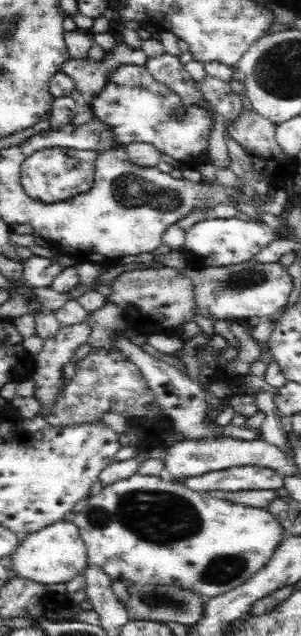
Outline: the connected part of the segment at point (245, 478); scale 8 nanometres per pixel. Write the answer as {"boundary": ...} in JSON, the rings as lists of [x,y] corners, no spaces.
{"boundary":[[[242,465],[230,467],[219,471],[210,471],[201,475],[201,477],[191,477],[185,481],[177,481],[185,484],[189,489],[198,492],[213,493],[216,490],[225,490],[230,492],[247,491],[252,489],[278,490],[285,487],[284,476],[277,470],[270,467],[261,467],[259,465]]]}

